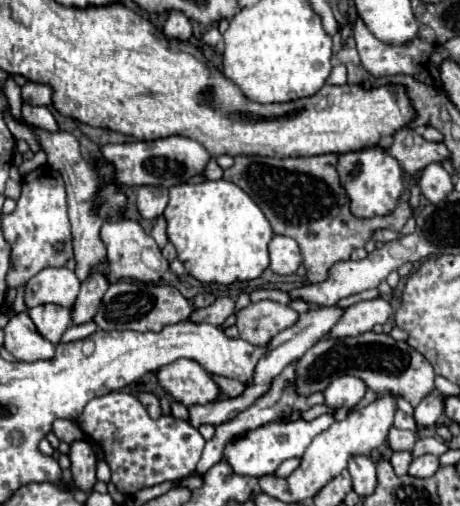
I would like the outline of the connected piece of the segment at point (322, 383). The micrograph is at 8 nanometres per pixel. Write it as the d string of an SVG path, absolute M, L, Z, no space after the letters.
M366 331L358 337L346 337L346 339L324 339L318 341L304 357L298 361L298 391L302 397L308 397L310 393L324 391L330 381L334 381L340 375L356 375L366 381L366 385L374 393L394 393L398 397L404 397L406 401L416 407L428 393L432 393L434 387L434 369L432 365L414 351L406 341L394 341L386 333L374 333Z

